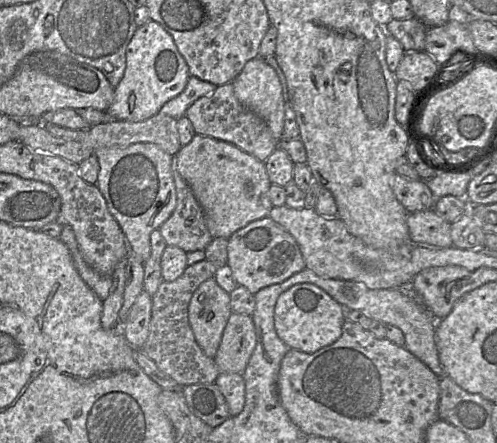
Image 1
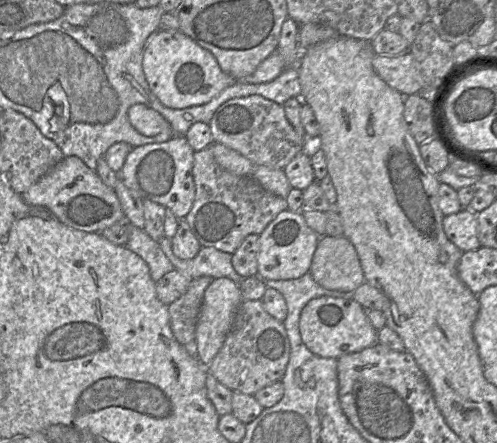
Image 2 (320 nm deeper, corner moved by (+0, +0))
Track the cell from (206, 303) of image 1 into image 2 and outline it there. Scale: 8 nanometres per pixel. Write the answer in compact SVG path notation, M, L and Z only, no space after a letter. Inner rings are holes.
M229 278L213 279L207 286L195 329L196 357L205 367L221 349L241 302L239 286Z

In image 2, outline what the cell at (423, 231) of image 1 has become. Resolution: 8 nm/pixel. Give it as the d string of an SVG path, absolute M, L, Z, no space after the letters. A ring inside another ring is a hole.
M463 208L455 214L443 219L443 230L447 238L462 252L476 250L481 247L477 231L477 214Z

